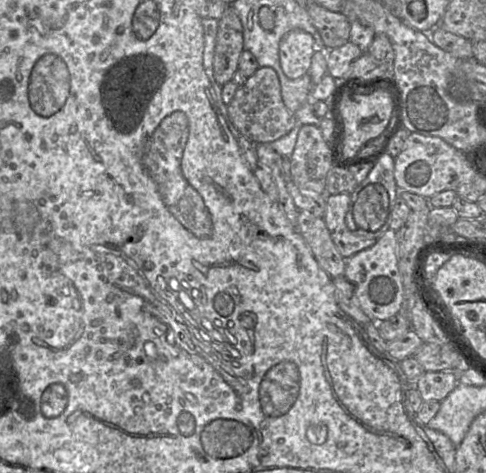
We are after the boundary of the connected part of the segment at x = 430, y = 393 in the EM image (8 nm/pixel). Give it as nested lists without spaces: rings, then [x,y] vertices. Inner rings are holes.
[[[425,371],[415,383],[423,401],[441,402],[457,386],[458,378],[453,371]]]

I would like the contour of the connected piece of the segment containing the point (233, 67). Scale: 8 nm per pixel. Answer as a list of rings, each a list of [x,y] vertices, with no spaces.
[[[229,6],[218,22],[213,57],[213,75],[217,84],[230,82],[238,71],[243,46],[243,26],[236,12]]]

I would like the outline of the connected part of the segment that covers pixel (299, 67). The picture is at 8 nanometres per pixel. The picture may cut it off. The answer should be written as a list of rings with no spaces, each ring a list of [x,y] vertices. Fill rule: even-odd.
[[[298,29],[288,32],[279,45],[279,62],[284,75],[290,79],[307,75],[315,52],[311,34]]]

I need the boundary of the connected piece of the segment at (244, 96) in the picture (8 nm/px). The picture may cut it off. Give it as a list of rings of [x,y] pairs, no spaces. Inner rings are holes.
[[[260,67],[246,82],[240,86],[227,105],[228,118],[238,132],[249,141],[271,143],[287,135],[298,123],[292,112],[285,106],[280,81],[275,70]]]

